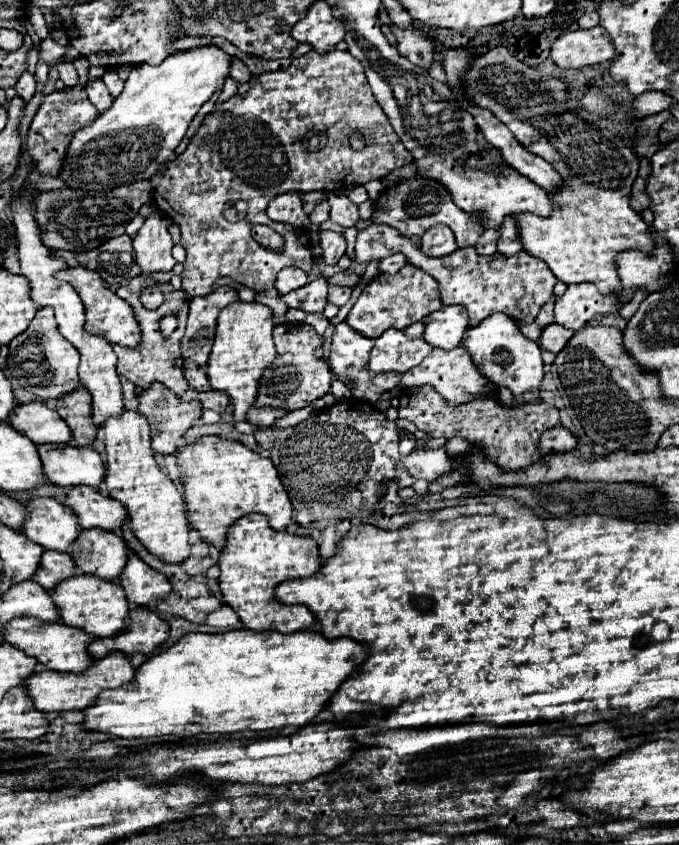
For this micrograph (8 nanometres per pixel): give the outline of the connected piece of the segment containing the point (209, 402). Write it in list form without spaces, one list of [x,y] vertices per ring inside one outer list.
[[[188,389],[180,399],[184,401],[200,401],[202,409],[212,409],[216,413],[224,413],[228,407],[228,397],[222,391],[206,391],[206,393],[198,393]]]

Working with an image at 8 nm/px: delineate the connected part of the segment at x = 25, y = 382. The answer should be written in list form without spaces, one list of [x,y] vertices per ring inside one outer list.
[[[50,307],[40,309],[32,319],[30,327],[22,335],[12,339],[6,361],[12,377],[16,377],[26,391],[30,391],[42,401],[60,399],[68,391],[74,391],[80,383],[78,379],[80,353],[58,333],[54,311]]]

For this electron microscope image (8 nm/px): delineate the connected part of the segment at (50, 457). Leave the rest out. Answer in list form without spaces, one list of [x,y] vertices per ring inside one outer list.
[[[40,445],[38,455],[42,459],[44,475],[54,485],[88,485],[98,489],[104,481],[104,463],[92,447]]]

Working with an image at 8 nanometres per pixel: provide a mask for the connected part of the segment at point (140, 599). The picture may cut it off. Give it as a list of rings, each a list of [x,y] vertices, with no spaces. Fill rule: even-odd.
[[[128,553],[126,565],[118,577],[126,599],[134,605],[146,605],[150,599],[162,599],[170,593],[170,583],[158,571],[152,571],[138,555]]]

